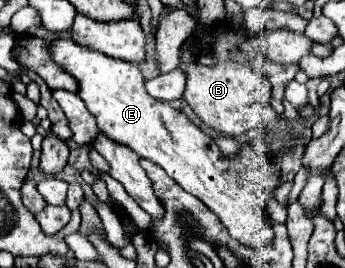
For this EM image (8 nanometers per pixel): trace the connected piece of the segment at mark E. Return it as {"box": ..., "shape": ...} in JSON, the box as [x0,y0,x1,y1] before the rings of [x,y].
{"box":[46,37,278,249],"shape":[[[64,37],[46,39],[46,45],[48,45],[48,53],[50,53],[52,61],[78,81],[78,95],[86,103],[88,111],[96,117],[98,129],[102,133],[106,133],[110,139],[130,147],[140,157],[160,165],[180,187],[184,187],[184,191],[196,195],[206,207],[210,207],[210,211],[214,211],[220,217],[220,221],[226,225],[230,235],[234,239],[238,239],[242,245],[264,249],[272,243],[272,229],[266,221],[264,205],[266,205],[268,195],[272,195],[272,189],[276,187],[278,177],[274,173],[274,165],[268,161],[268,147],[264,143],[262,143],[262,151],[258,151],[258,147],[252,141],[252,143],[240,145],[238,157],[222,159],[216,143],[208,135],[204,135],[198,127],[194,127],[184,113],[180,113],[174,107],[170,107],[168,103],[158,101],[148,95],[148,91],[144,87],[144,75],[136,63],[108,57],[92,47],[80,45],[72,39],[64,39]]]}

